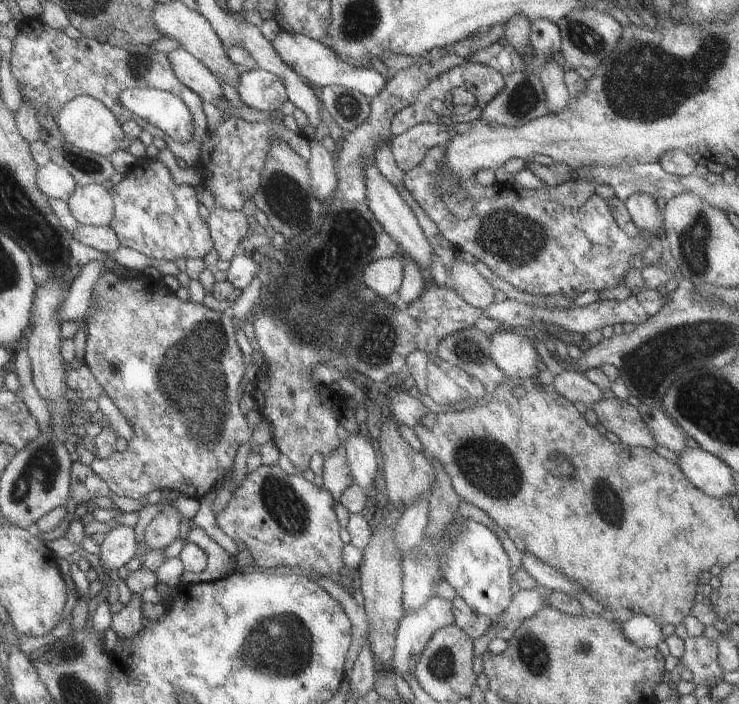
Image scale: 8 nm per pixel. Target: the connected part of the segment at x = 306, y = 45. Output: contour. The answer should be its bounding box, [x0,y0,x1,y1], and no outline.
[270,32,388,97]

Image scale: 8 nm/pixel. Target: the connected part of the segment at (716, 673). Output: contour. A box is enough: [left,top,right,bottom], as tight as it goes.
[678,636,723,688]

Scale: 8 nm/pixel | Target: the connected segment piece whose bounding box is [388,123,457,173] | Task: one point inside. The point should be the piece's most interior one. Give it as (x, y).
(408, 149)

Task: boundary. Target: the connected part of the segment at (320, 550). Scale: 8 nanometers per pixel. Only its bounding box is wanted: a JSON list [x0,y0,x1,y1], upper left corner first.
[211,464,343,576]

